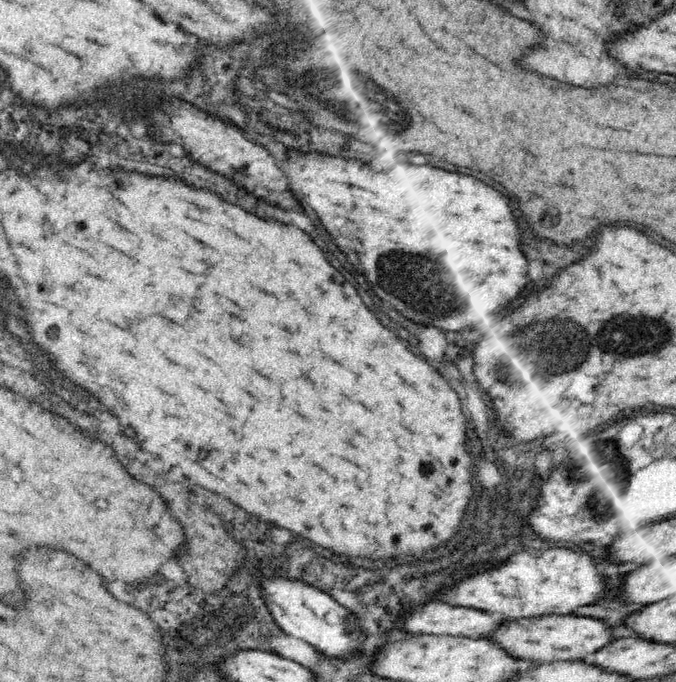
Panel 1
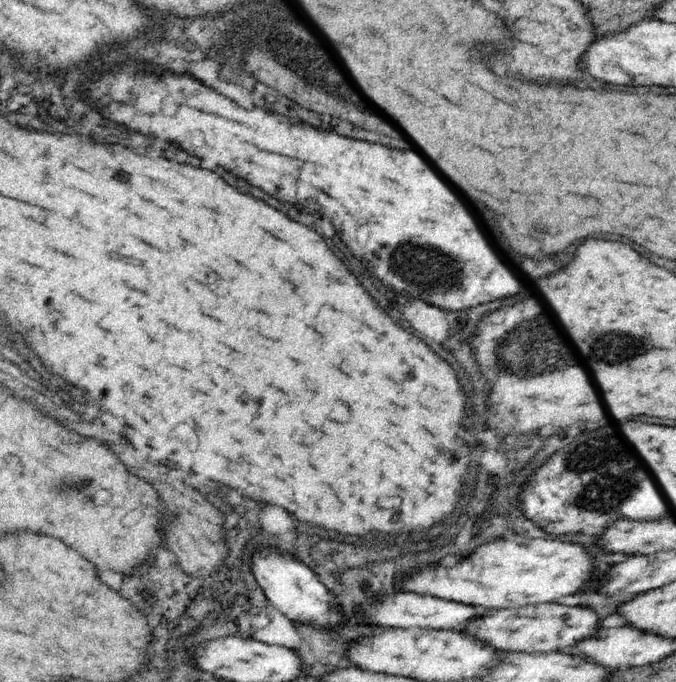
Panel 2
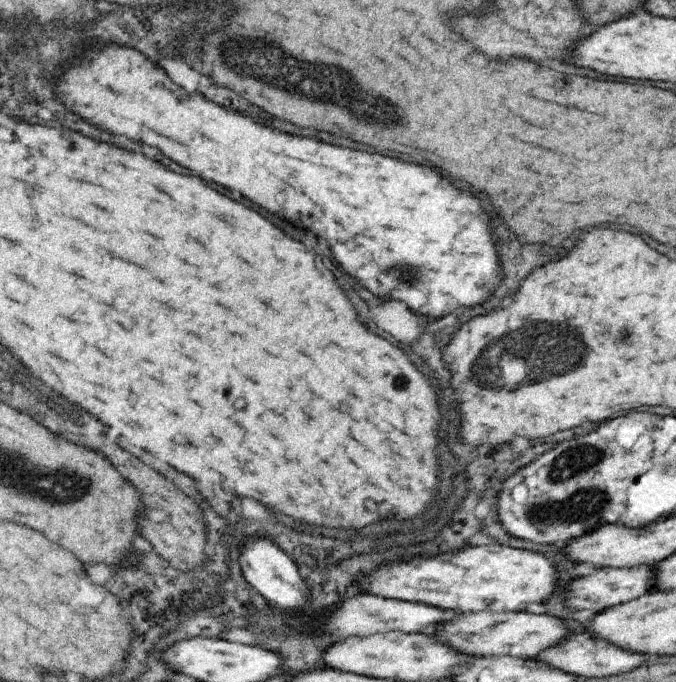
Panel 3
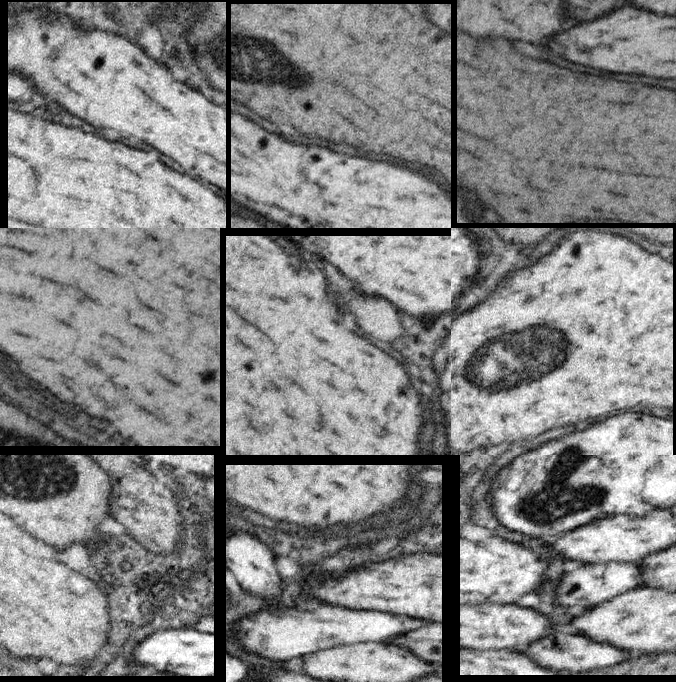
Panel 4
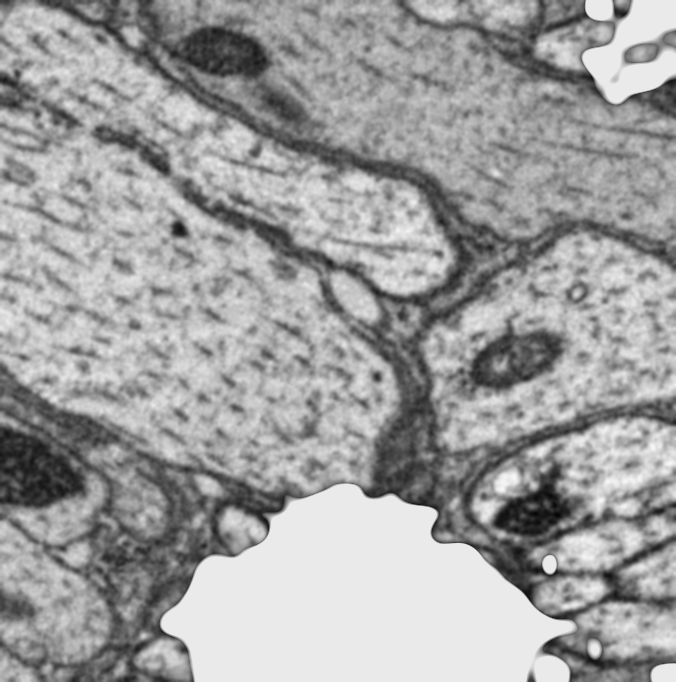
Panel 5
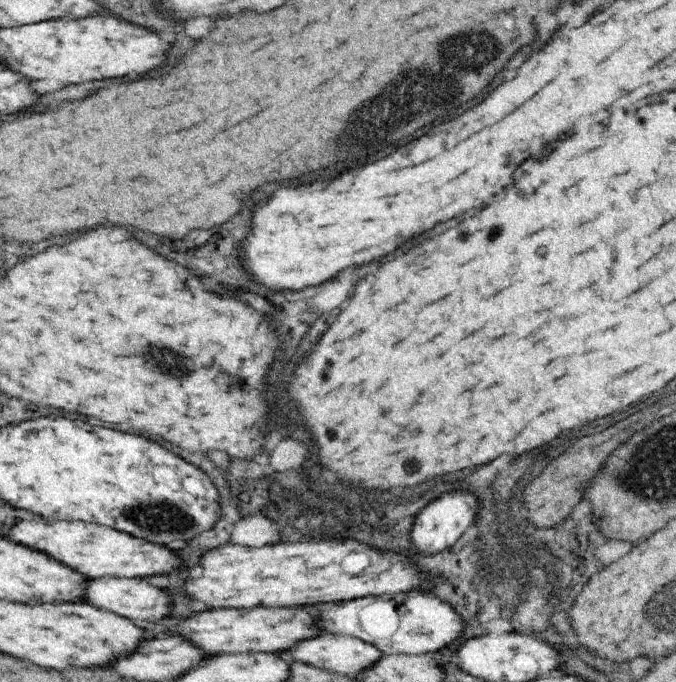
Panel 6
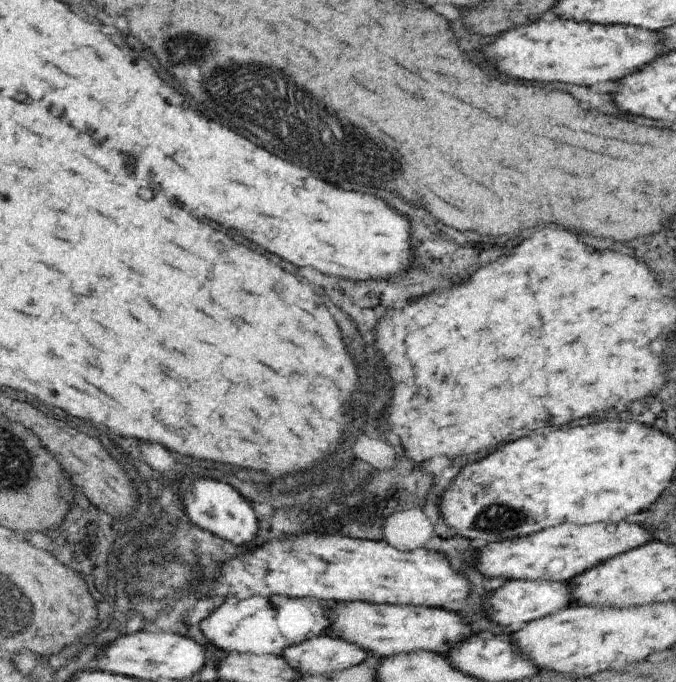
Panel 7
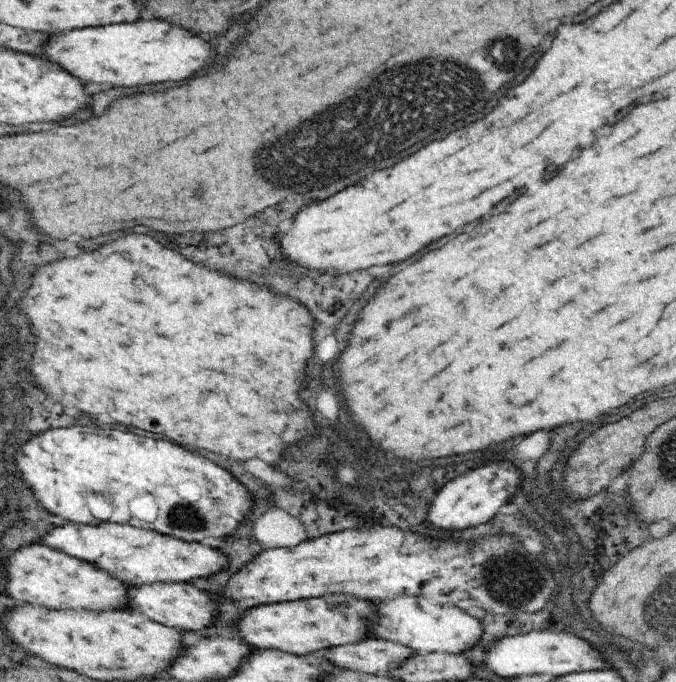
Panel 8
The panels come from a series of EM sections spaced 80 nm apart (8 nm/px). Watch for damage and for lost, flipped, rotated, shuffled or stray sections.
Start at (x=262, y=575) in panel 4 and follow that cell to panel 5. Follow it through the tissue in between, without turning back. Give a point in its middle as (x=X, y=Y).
(x=250, y=540)

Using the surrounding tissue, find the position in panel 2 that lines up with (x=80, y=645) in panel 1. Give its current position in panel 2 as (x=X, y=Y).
(x=80, y=640)

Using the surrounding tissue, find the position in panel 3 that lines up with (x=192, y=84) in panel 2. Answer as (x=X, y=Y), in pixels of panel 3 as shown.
(x=182, y=92)

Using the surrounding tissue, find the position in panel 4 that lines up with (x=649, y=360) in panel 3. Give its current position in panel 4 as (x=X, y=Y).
(x=645, y=361)

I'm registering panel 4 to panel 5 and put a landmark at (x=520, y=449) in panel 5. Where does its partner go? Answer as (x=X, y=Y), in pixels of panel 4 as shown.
(x=516, y=450)

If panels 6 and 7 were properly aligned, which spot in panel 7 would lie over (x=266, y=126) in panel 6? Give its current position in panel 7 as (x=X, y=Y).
(x=409, y=126)

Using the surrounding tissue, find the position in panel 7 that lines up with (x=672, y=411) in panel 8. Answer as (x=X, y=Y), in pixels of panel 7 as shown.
(x=3, y=411)

